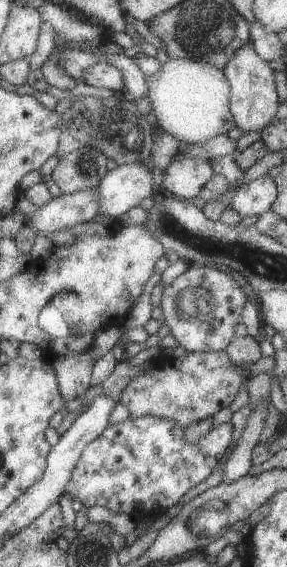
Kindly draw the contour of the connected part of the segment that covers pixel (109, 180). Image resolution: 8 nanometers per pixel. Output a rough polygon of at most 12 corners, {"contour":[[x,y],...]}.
{"contour":[[120,164],[99,183],[99,213],[111,219],[154,193],[152,169]]}

